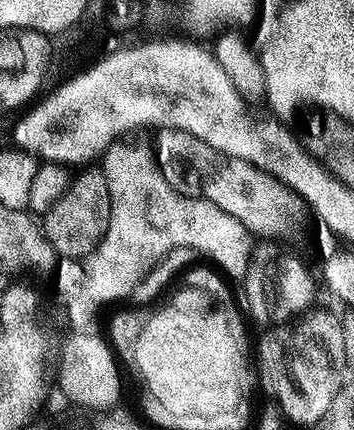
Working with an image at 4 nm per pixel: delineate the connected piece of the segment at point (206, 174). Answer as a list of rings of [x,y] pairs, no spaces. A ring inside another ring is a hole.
[[[161,129],[158,136],[157,161],[164,166],[176,159],[190,163],[197,176],[204,180],[201,195],[225,213],[237,218],[253,237],[268,240],[273,237],[272,230],[280,234],[285,224],[292,234],[303,226],[306,214],[308,215],[306,201],[274,175],[252,166],[243,159],[224,155],[215,147],[208,146],[202,138],[197,138],[187,131]]]

